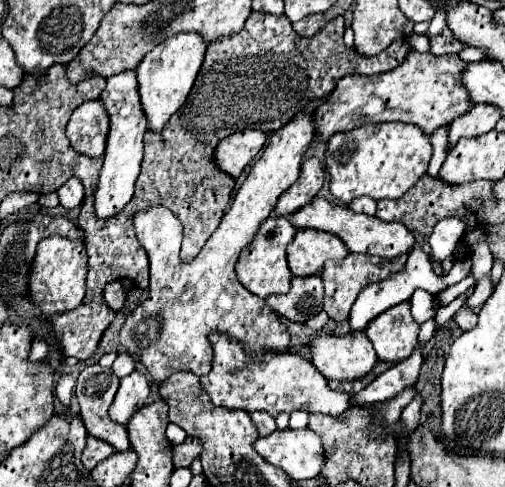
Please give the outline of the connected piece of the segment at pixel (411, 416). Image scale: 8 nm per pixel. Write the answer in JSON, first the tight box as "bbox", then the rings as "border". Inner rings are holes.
{"bbox":[401,394,423,428],"border":[[[415,394],[415,398],[411,400],[411,404],[403,410],[401,414],[401,420],[405,424],[405,428],[415,428],[419,426],[419,414],[421,414],[421,406],[423,406],[423,396],[421,394]]]}

